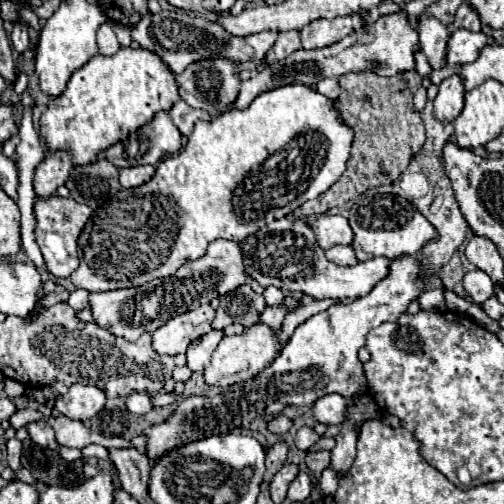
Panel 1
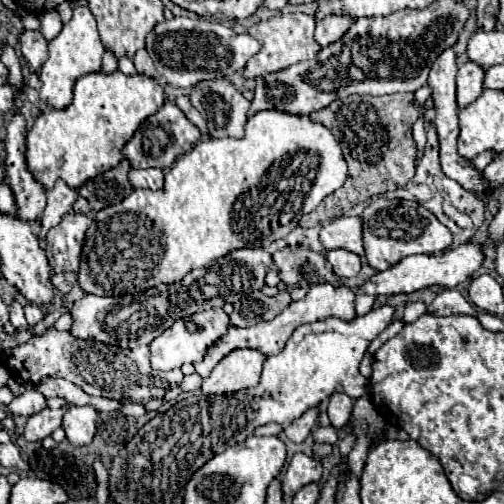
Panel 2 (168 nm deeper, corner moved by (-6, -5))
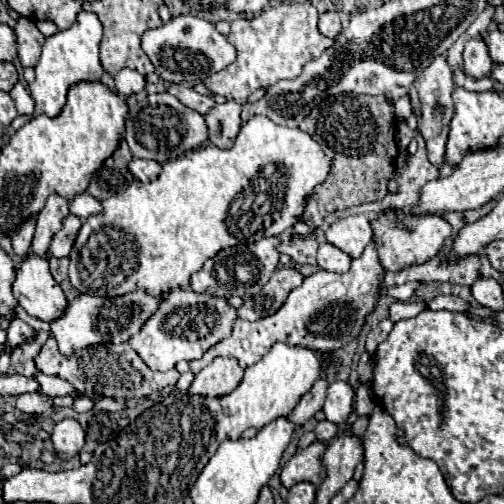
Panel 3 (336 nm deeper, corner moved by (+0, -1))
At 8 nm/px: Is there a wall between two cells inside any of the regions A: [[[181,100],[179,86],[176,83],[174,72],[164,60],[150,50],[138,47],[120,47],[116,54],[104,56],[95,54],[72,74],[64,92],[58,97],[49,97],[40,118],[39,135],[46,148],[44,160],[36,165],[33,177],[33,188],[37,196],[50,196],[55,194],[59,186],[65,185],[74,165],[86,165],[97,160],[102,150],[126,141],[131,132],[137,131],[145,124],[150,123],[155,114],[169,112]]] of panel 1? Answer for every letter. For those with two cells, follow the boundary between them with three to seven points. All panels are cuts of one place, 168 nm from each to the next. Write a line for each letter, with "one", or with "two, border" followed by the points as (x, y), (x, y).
A: two, border (46, 151), (63, 148), (70, 153), (75, 164)

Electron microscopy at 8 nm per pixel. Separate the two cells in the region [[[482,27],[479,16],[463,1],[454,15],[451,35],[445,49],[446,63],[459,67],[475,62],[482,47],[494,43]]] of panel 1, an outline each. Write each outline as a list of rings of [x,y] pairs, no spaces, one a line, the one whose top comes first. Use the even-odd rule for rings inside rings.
[[[463,1],[460,7],[457,8],[451,28],[464,29],[470,32],[481,32],[482,27],[483,25],[479,20],[479,16]]]
[[[452,29],[447,49],[445,49],[446,63],[459,67],[475,62],[482,47],[493,43],[493,38],[483,30],[470,32],[464,29]]]

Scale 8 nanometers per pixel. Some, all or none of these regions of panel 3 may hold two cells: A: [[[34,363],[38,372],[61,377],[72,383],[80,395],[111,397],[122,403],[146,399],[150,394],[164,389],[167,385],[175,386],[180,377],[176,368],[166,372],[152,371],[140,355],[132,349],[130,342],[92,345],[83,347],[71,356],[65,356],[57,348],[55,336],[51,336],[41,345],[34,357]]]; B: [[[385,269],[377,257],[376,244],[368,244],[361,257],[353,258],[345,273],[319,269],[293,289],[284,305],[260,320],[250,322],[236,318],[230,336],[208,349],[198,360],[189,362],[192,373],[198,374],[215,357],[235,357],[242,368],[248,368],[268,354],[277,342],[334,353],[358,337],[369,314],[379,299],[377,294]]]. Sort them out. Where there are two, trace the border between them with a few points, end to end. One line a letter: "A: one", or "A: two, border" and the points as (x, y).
A: one
B: one

